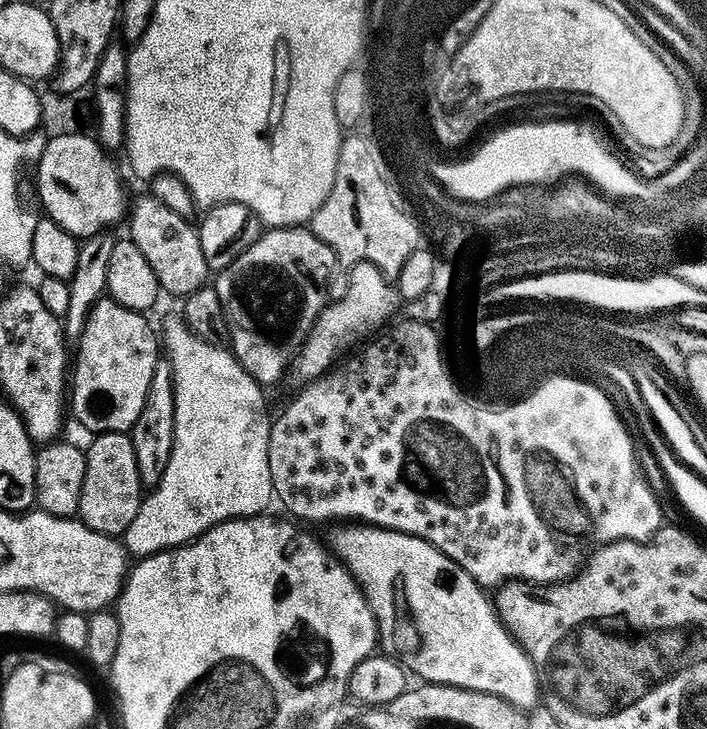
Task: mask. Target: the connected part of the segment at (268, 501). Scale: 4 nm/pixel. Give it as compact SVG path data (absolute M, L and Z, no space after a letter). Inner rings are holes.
M173 314L167 318L164 329L162 331L162 348L166 353L166 358L172 364L172 377L178 380L178 387L176 388L176 425L174 432L180 432L180 438L188 440L188 436L196 436L196 438L204 438L204 440L212 440L216 442L216 448L224 448L224 456L228 460L228 464L170 464L166 466L166 474L162 478L162 482L158 488L151 489L144 497L144 505L138 510L138 518L134 518L134 522L130 522L130 530L126 530L122 537L122 543L128 550L129 557L143 558L146 556L157 556L159 552L166 552L169 548L180 548L184 544L191 544L200 536L205 536L211 528L217 528L219 524L225 524L227 520L243 520L249 516L262 516L269 511L268 508L274 504L274 497L276 491L274 490L274 482L270 474L270 438L272 437L272 426L274 423L273 417L268 417L268 404L264 401L265 389L257 380L252 377L248 371L242 367L232 355L227 347L219 344L208 344L202 338L198 338L184 323L179 315ZM236 406L242 406L242 416L238 416L234 410Z

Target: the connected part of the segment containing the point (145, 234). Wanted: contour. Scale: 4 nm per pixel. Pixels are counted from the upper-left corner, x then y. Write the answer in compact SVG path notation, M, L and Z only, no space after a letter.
M152 196L142 197L133 208L131 205L130 220L131 216L130 239L136 243L138 250L142 250L154 274L158 274L158 282L163 291L175 298L186 298L209 283L210 269L206 254L202 254L200 234L193 225L191 228L174 209L159 204Z

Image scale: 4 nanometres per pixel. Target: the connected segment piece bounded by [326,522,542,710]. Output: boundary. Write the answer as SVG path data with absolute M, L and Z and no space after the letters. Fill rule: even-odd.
M355 522L333 527L332 530L326 536L326 543L332 555L348 567L348 573L364 591L364 597L376 619L379 647L389 657L399 661L413 677L421 676L421 681L430 684L496 694L519 710L527 710L541 703L540 677L532 658L500 620L489 593L466 570L462 570L462 566L446 558L446 554L430 546L430 542L410 534ZM492 676L500 676L496 680L496 687L492 685Z

